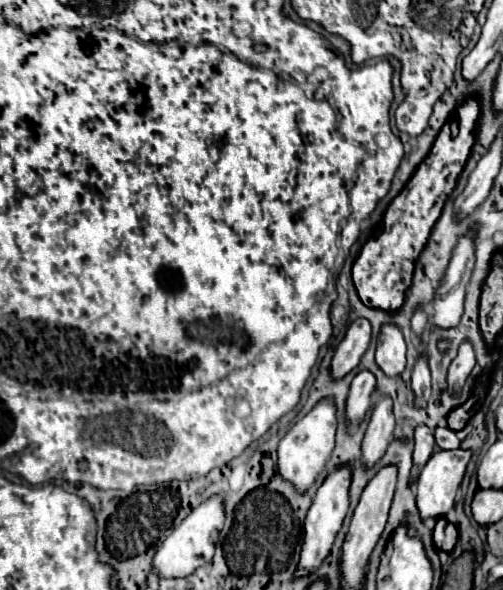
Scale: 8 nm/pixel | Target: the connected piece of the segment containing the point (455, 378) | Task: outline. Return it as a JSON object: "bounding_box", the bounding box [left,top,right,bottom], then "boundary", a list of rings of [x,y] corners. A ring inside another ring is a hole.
{"bounding_box":[447,340,477,396],"boundary":[[[465,340],[459,346],[459,354],[457,358],[451,362],[449,366],[449,374],[447,374],[447,384],[449,384],[449,392],[451,396],[461,396],[461,390],[465,386],[465,380],[469,378],[471,370],[475,368],[477,360],[475,360],[475,350],[473,344],[469,340]]]}

